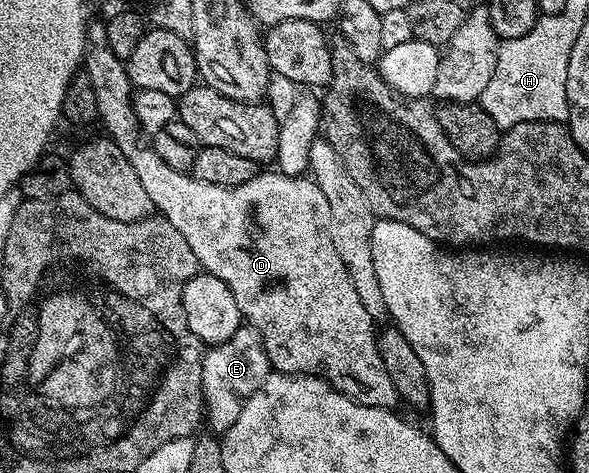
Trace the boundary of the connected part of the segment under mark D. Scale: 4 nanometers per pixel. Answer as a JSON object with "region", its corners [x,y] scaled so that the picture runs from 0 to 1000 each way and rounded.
{"region":[[[154,49],[149,61],[143,156],[149,165],[149,173],[156,173],[156,192],[163,199],[166,254],[170,262],[180,268],[178,285],[185,294],[195,296],[204,309],[204,317],[211,317],[217,342],[224,342],[224,359],[231,359],[231,370],[238,374],[238,387],[244,393],[244,404],[251,408],[260,446],[278,459],[285,469],[292,469],[292,478],[299,478],[299,486],[306,486],[306,495],[312,495],[312,512],[319,512],[319,520],[326,520],[326,537],[333,537],[338,560],[355,581],[379,592],[387,605],[387,613],[394,613],[394,622],[401,630],[401,647],[407,647],[416,683],[435,696],[441,706],[445,727],[452,734],[452,746],[458,759],[460,780],[467,789],[489,795],[542,795],[543,801],[553,805],[565,827],[584,831],[587,839],[608,854],[632,858],[633,863],[667,865],[671,860],[669,852],[676,854],[679,839],[672,816],[666,812],[666,803],[659,795],[659,782],[652,778],[652,765],[645,757],[638,681],[618,655],[618,638],[611,638],[611,628],[604,624],[604,611],[598,605],[598,588],[591,588],[591,571],[584,562],[584,554],[577,554],[577,537],[570,537],[570,520],[564,512],[564,436],[557,436],[557,419],[550,419],[550,408],[543,402],[540,387],[520,372],[491,372],[470,359],[460,359],[460,364],[445,359],[440,362],[438,370],[407,393],[382,397],[380,393],[360,393],[360,385],[340,385],[323,364],[292,359],[292,351],[285,351],[285,342],[278,342],[278,334],[272,334],[272,326],[250,298],[248,304],[241,298],[244,288],[234,268],[234,252],[228,239],[228,197],[231,188],[217,165],[212,133],[204,123],[197,123],[190,97],[183,97],[178,49]]]}

